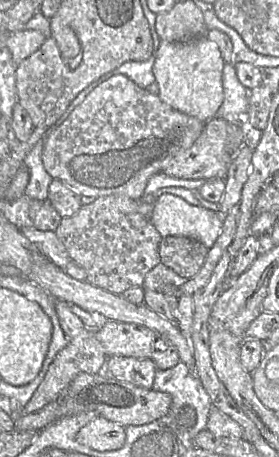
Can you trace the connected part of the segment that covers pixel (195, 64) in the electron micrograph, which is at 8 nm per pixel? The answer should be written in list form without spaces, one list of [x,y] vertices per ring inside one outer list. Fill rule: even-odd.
[[[206,35],[187,42],[161,40],[152,68],[158,85],[157,95],[175,110],[207,122],[216,116],[223,103],[224,64],[218,45]]]

